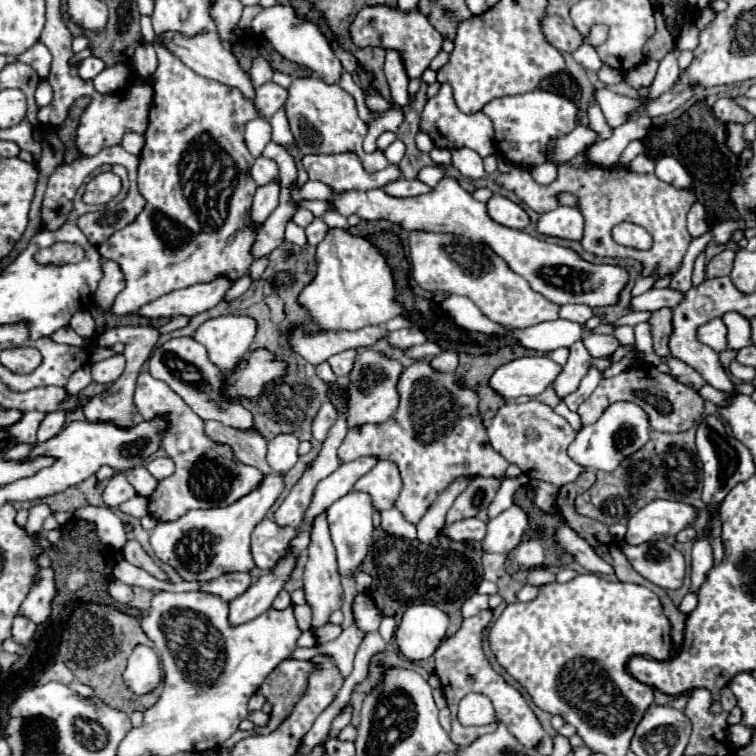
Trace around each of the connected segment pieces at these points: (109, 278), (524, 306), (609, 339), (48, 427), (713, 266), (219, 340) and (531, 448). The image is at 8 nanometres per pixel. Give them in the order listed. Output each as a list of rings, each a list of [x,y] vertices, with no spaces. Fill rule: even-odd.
[[[103,261],[103,279],[99,281],[99,287],[95,291],[95,301],[101,305],[101,309],[109,309],[109,305],[113,305],[121,289],[123,289],[123,273],[119,265],[113,261]]]
[[[409,231],[411,243],[411,265],[413,279],[427,291],[449,291],[453,295],[469,297],[491,321],[507,327],[521,329],[531,327],[549,319],[557,319],[559,307],[545,301],[541,293],[533,291],[531,285],[513,273],[501,257],[497,257],[487,245],[477,243],[477,249],[469,239],[457,237],[453,233],[433,233],[433,231]]]
[[[613,335],[583,337],[583,343],[585,343],[585,347],[589,349],[589,353],[593,357],[607,357],[607,355],[611,355],[619,347],[619,341],[613,339]]]
[[[63,409],[47,413],[45,419],[43,419],[41,425],[39,425],[37,441],[47,441],[49,437],[57,435],[57,433],[63,429],[63,423],[65,423],[65,411],[63,411]]]
[[[731,247],[723,249],[721,253],[717,253],[709,263],[707,263],[707,277],[723,277],[731,273],[733,267],[733,257],[735,251]]]
[[[223,315],[205,321],[193,335],[205,349],[209,359],[229,373],[251,347],[257,331],[257,321],[247,315]]]
[[[533,399],[525,405],[507,401],[489,423],[487,435],[493,449],[497,449],[509,463],[515,463],[531,479],[541,479],[561,487],[573,483],[575,479],[579,479],[579,475],[587,471],[587,467],[575,463],[567,455],[567,447],[575,439],[575,431],[561,415],[557,415],[549,405],[541,401]]]

